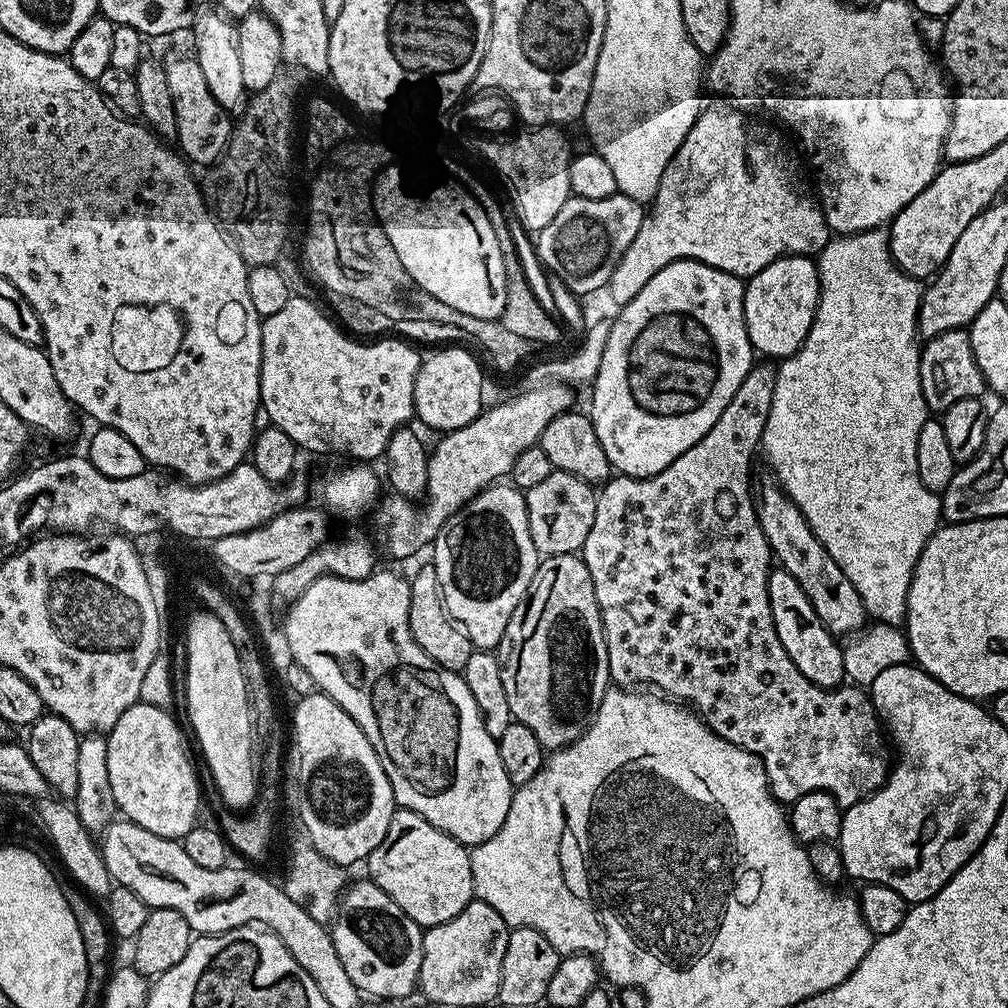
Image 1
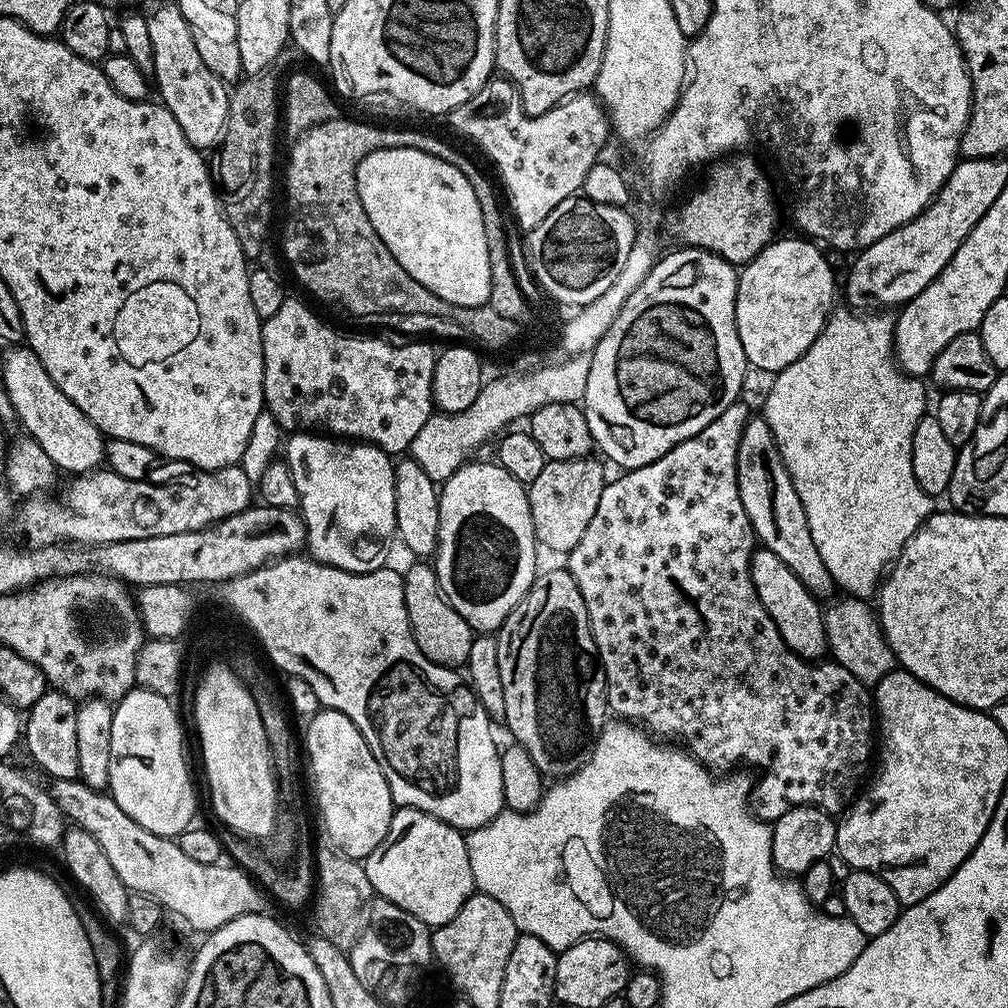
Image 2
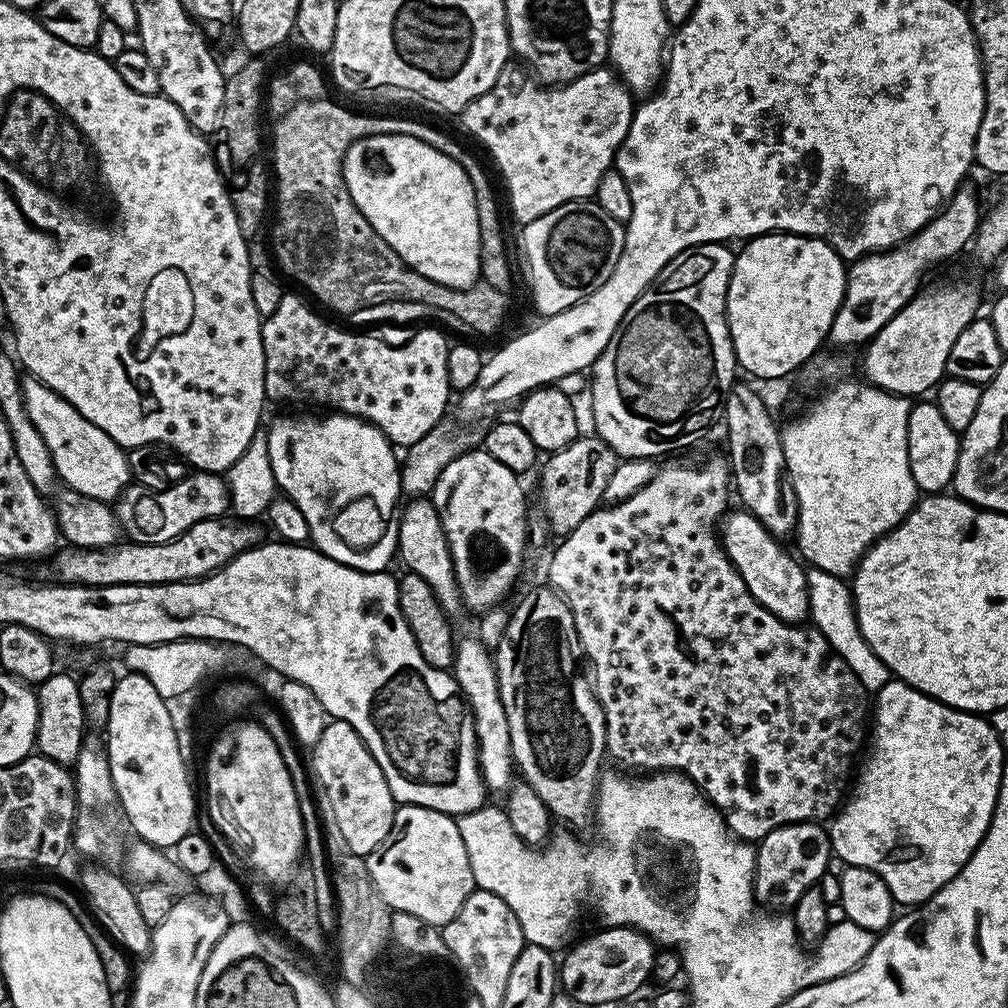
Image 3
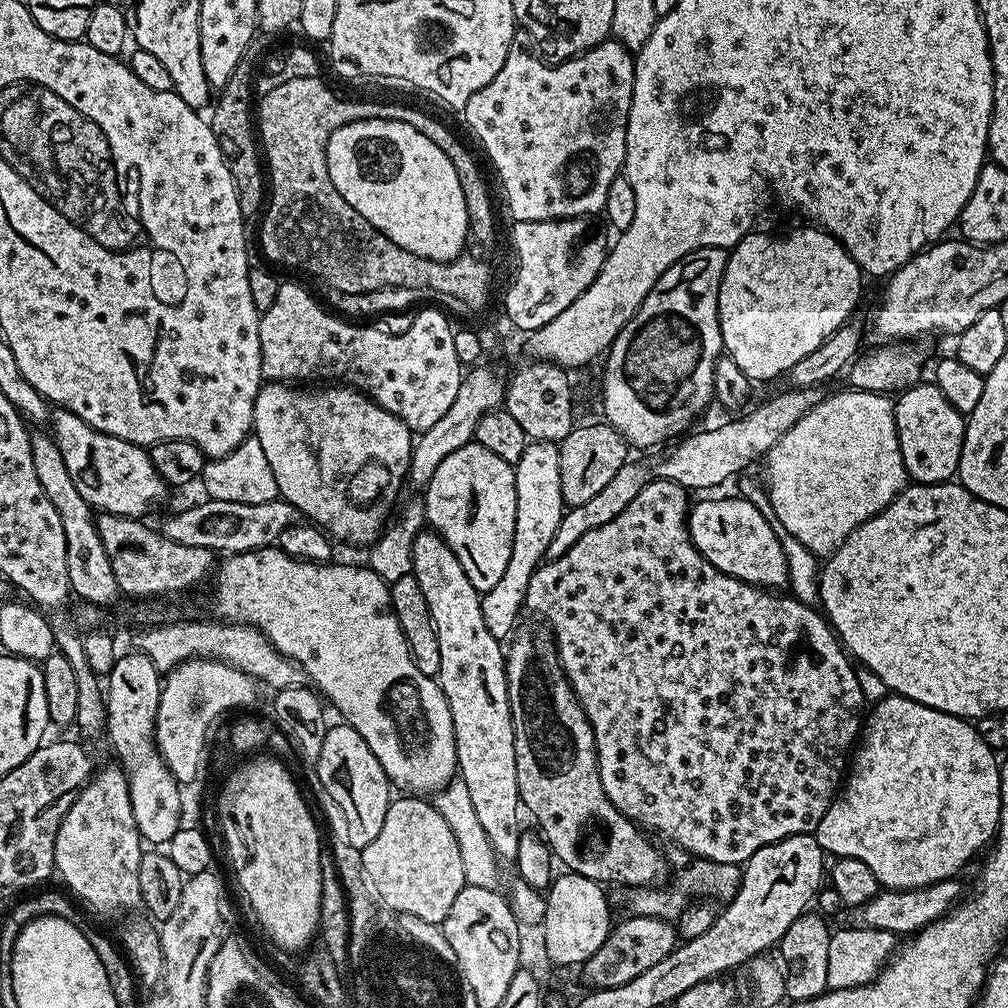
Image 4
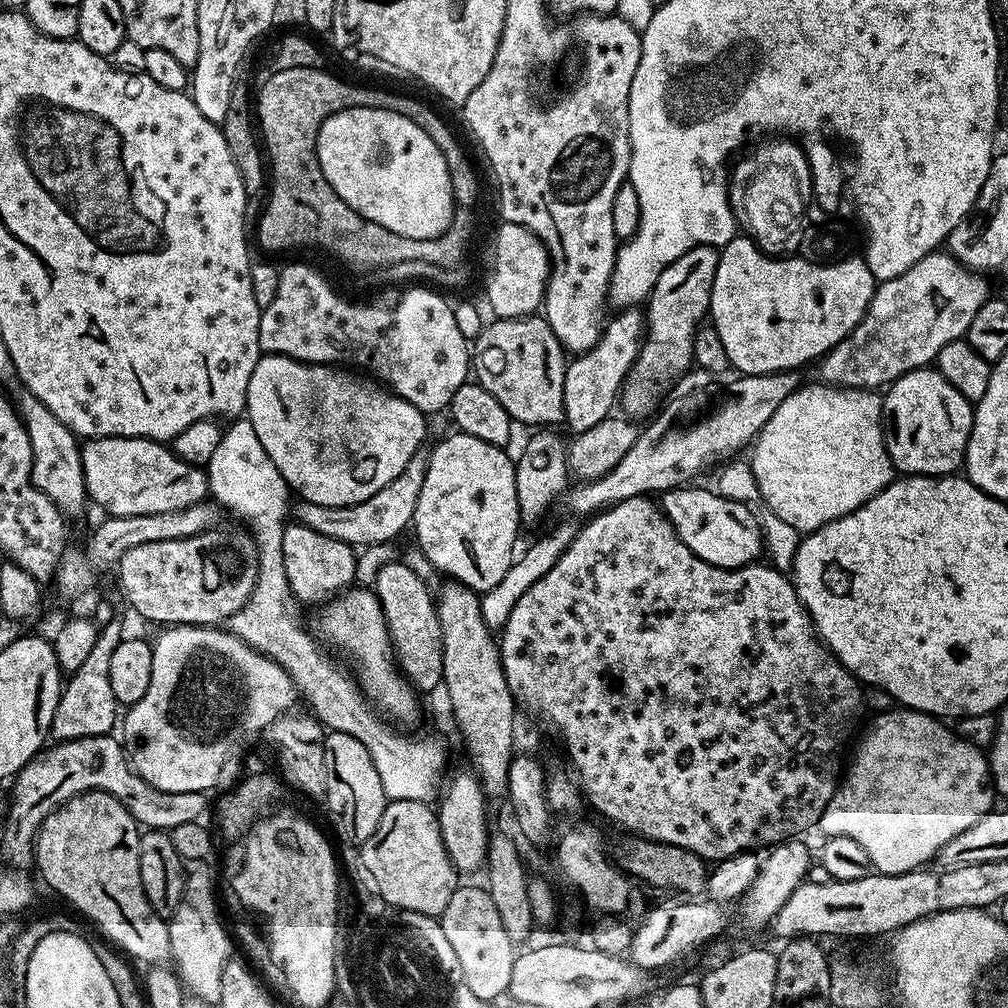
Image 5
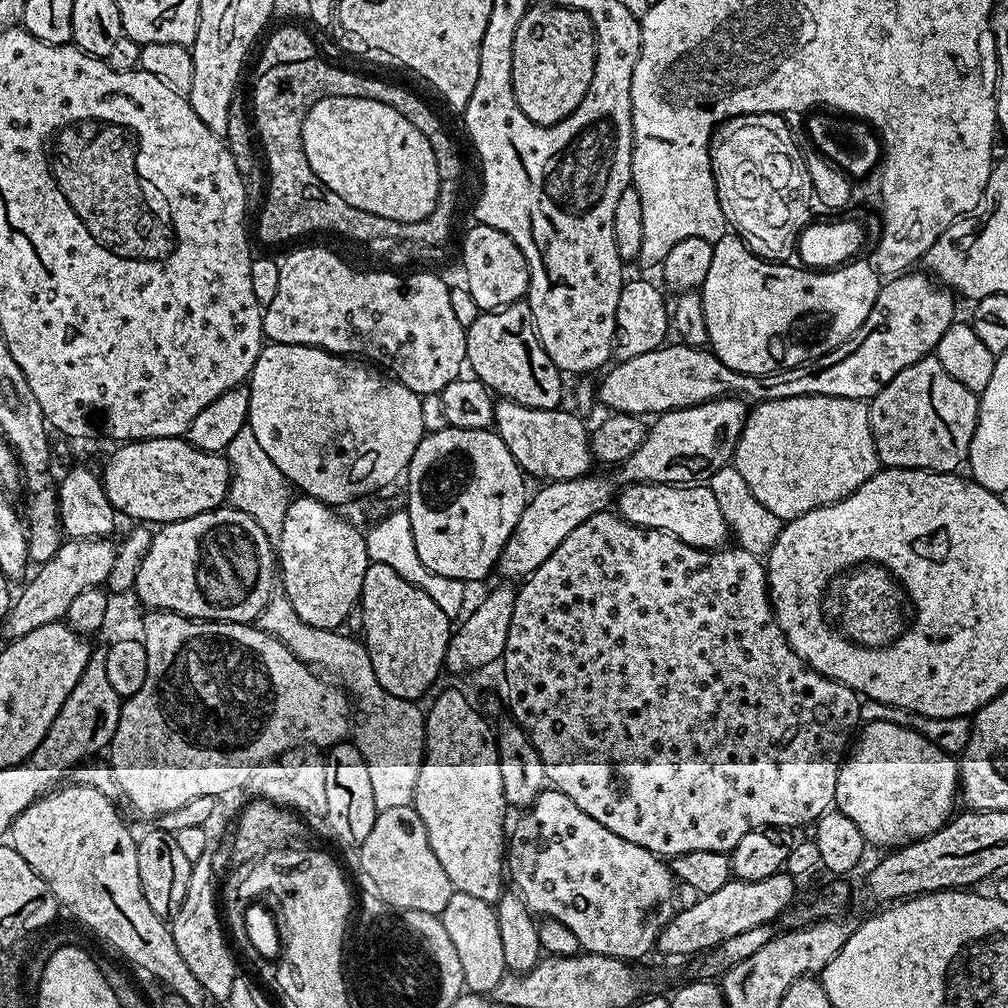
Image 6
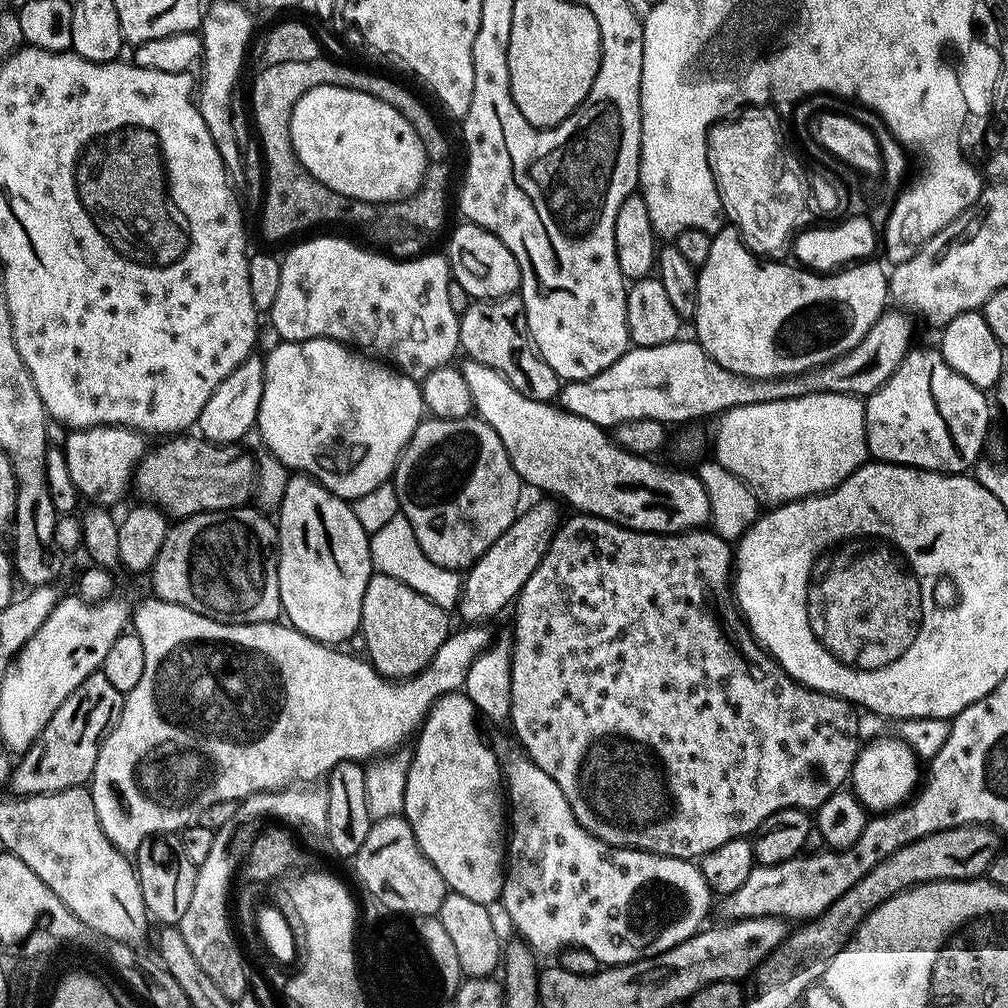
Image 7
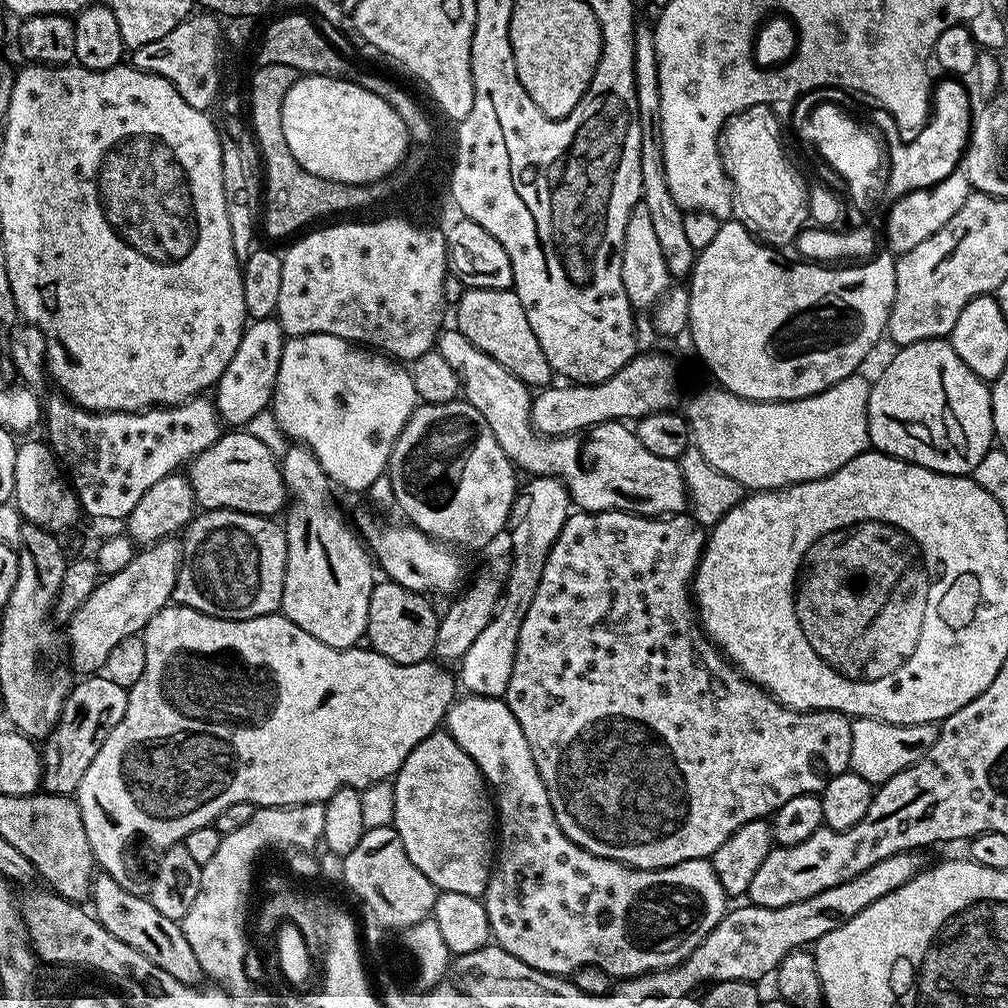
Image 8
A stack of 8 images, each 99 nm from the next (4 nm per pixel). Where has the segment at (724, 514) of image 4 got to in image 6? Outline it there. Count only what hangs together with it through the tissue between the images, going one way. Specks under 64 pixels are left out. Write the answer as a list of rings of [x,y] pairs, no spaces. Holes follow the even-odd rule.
[[[703,483],[630,484],[620,489],[614,504],[617,509],[620,507],[618,515],[627,524],[668,532],[695,548],[719,549],[730,536],[726,518],[718,510],[718,501]]]

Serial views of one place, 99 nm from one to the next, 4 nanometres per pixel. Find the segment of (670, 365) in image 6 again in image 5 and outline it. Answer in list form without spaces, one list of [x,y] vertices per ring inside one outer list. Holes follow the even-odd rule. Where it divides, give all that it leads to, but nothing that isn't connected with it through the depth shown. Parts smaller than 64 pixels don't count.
[[[947,251],[931,252],[898,278],[877,287],[855,330],[820,357],[819,379],[837,388],[880,390],[915,368],[929,367],[942,346],[967,337],[974,314],[990,298],[988,280],[987,275],[959,264]]]

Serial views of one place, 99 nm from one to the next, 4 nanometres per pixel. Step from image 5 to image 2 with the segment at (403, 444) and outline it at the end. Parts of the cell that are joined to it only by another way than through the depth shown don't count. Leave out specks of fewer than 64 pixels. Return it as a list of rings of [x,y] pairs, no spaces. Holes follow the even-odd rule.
[[[310,431],[291,433],[283,441],[282,459],[298,490],[307,555],[319,564],[347,572],[385,567],[388,543],[396,536],[393,457],[375,444]]]

